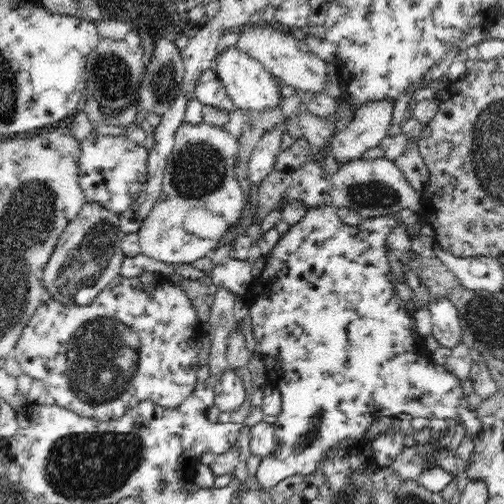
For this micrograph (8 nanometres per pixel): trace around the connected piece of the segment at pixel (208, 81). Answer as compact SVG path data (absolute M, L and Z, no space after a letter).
M210 68L202 72L193 86L193 96L203 105L218 107L225 111L236 109L233 100L220 84L215 72Z

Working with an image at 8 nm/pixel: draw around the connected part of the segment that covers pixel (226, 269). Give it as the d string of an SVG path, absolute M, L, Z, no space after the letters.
M227 259L222 264L215 266L208 274L212 277L213 284L222 289L228 289L236 296L244 296L244 292L254 281L252 265L248 260Z

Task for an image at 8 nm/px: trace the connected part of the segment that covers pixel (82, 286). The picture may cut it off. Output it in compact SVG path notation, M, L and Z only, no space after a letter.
M86 201L77 216L69 222L46 266L44 285L48 287L49 298L79 306L94 302L101 290L106 289L119 275L125 258L120 248L124 234L120 231L118 213Z

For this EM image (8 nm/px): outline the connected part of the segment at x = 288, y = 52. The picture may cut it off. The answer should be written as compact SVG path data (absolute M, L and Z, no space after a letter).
M250 24L238 30L240 33L237 50L255 58L276 79L283 84L292 86L296 91L302 93L313 92L324 93L327 88L328 64L325 60L314 55L302 38L294 34L286 34L273 26Z

